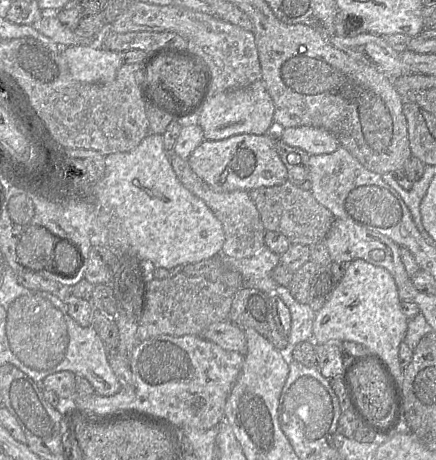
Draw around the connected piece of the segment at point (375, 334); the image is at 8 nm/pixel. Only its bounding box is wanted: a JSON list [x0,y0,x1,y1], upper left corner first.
[313,259,408,386]

